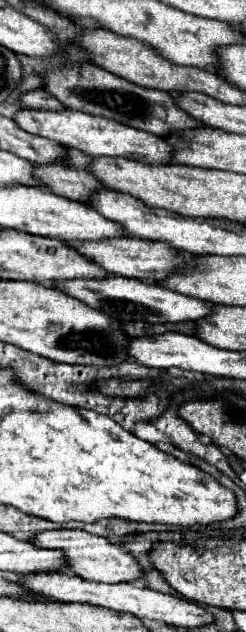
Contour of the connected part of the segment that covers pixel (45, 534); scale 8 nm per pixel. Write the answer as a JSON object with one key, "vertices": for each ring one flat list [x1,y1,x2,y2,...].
{"vertices":[[53,529,53,531,41,531,35,537,29,539,35,547,45,549,57,549,65,555,65,565,71,569,77,577,87,581,103,581,103,583,121,583,121,581,135,581,141,577,141,567,131,557,131,553,123,551,119,545,91,535,81,529]]}

